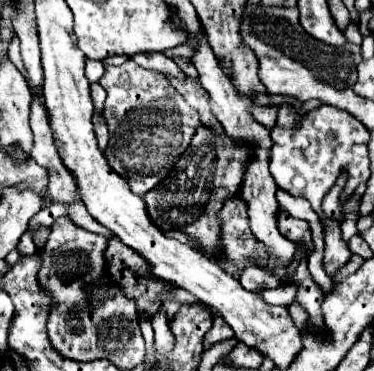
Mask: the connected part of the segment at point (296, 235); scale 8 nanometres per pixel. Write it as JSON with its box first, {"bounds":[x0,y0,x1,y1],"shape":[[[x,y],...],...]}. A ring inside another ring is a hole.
{"bounds":[277,210,313,244],"shape":[[[279,210],[277,214],[277,226],[279,230],[283,232],[285,238],[289,238],[291,242],[299,242],[299,240],[305,240],[305,244],[313,244],[311,242],[311,230],[309,230],[309,224],[305,220],[299,220],[299,218],[293,218],[287,210]]]}

